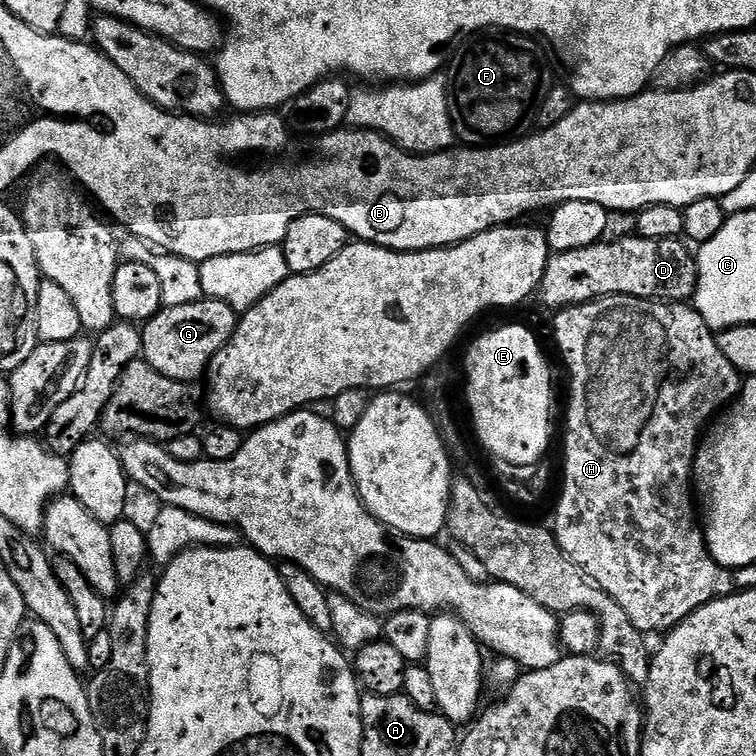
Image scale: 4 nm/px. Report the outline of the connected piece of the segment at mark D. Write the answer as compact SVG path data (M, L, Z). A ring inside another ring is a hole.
M639 234L601 242L582 250L552 252L538 297L551 310L572 308L603 296L633 296L661 302L688 302L695 297L700 275L693 249L683 239L651 240Z

